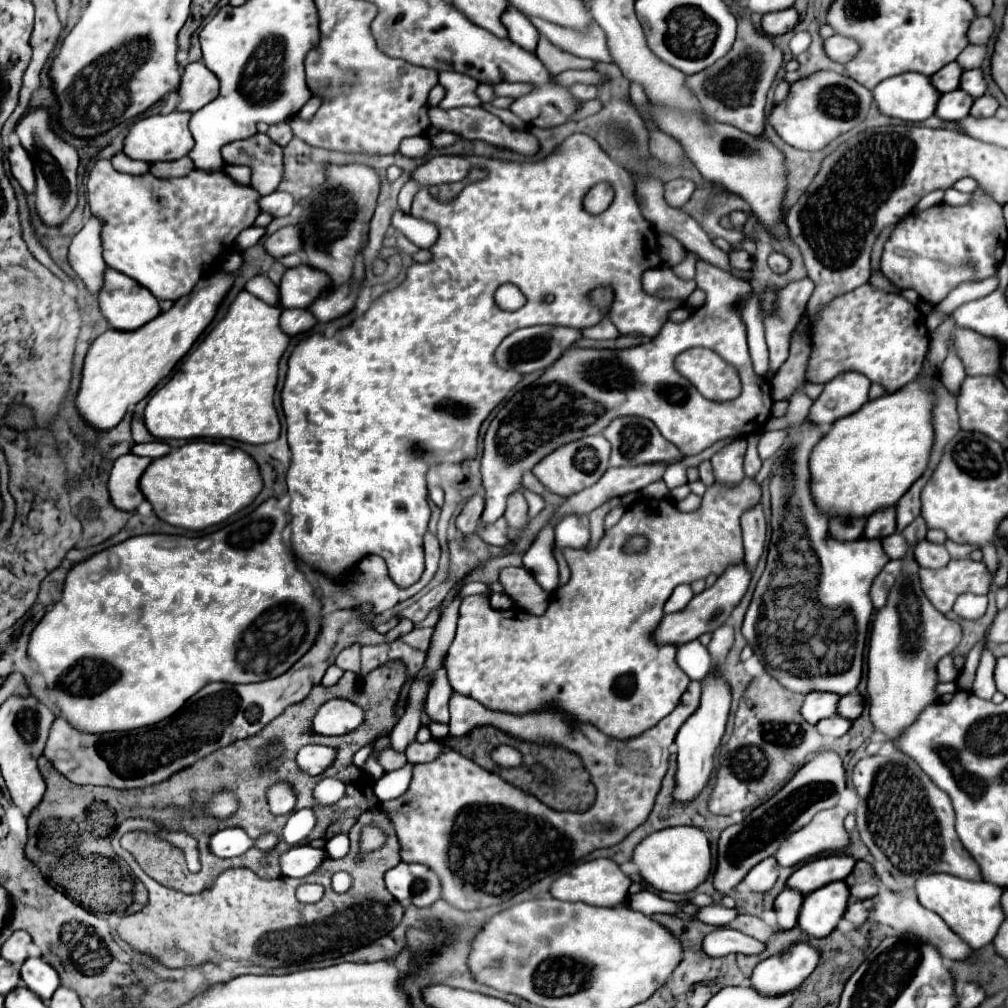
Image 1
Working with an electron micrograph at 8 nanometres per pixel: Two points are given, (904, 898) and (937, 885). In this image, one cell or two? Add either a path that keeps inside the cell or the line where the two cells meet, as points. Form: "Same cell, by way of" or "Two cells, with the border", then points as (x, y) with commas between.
Two cells, with the border (914, 888), (919, 903), (939, 915), (973, 950)

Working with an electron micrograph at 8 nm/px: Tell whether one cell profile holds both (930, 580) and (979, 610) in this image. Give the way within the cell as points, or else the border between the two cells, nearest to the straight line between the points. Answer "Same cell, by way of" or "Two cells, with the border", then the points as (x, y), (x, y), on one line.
Two cells, with the border (951, 615), (953, 605), (955, 604), (957, 597), (963, 596), (965, 593), (974, 593), (975, 595), (988, 596)

